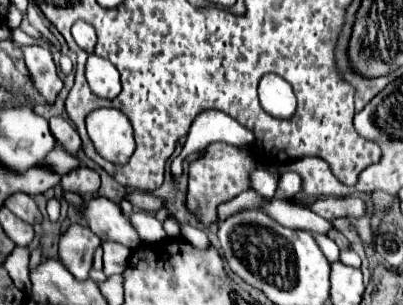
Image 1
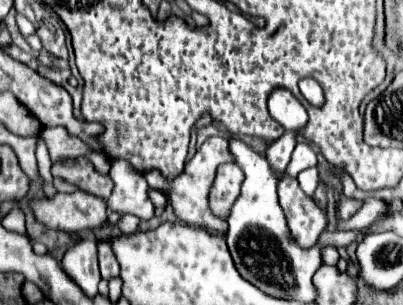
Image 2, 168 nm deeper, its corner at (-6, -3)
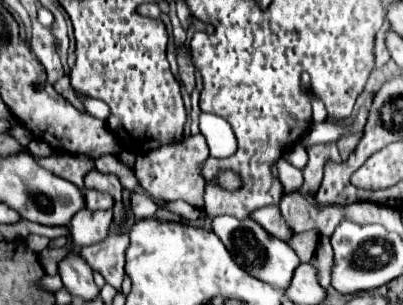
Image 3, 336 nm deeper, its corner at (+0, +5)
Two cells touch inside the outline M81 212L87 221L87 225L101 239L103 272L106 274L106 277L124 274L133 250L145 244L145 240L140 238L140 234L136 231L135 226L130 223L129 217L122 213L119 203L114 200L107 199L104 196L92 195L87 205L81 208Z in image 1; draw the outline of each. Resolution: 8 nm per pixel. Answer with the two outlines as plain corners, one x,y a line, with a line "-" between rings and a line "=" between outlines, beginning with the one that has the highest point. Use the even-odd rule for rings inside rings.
92,195
81,212
87,225
100,237
101,242
113,241
133,250
145,244
145,240
140,238
135,226
130,223
129,217
122,213
118,202
=
113,241
101,242
101,248
103,249
103,272
106,277
124,274
133,249

